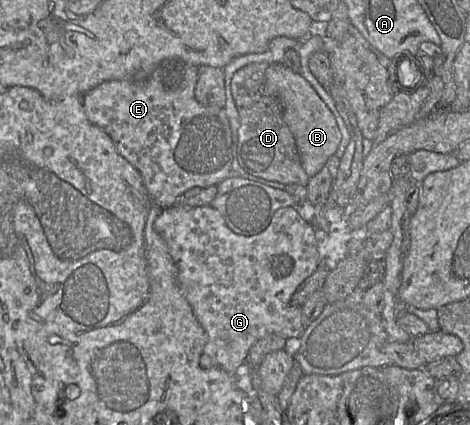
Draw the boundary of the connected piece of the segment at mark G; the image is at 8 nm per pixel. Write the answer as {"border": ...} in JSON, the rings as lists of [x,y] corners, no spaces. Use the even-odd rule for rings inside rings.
{"border":[[[174,205],[161,209],[154,221],[154,228],[167,243],[170,254],[178,269],[178,284],[205,332],[206,344],[200,358],[202,367],[219,367],[229,374],[236,374],[245,366],[245,359],[248,356],[249,350],[257,340],[271,334],[281,336],[284,339],[301,336],[304,330],[301,307],[291,305],[290,299],[299,285],[316,270],[319,264],[319,253],[317,250],[315,229],[301,216],[298,206],[280,207],[275,211],[271,220],[254,220],[248,222],[244,218],[240,218],[236,219],[236,222],[227,222],[220,212],[212,205],[196,207]]]}

